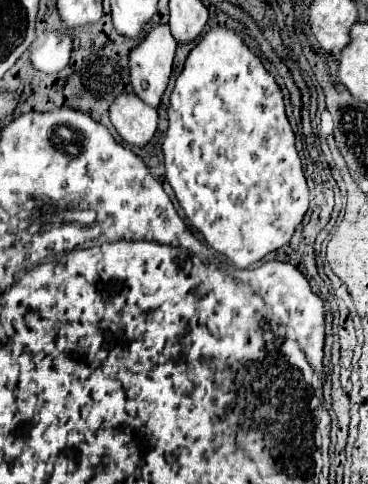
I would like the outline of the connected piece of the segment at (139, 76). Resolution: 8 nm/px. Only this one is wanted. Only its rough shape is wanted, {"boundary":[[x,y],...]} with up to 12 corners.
{"boundary":[[154,25],[130,51],[134,93],[158,109],[176,41]]}

